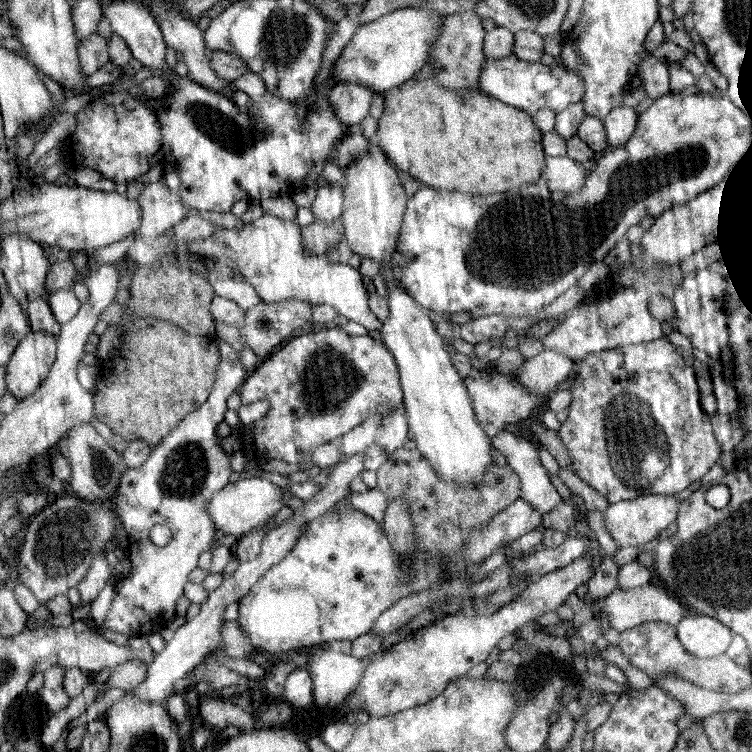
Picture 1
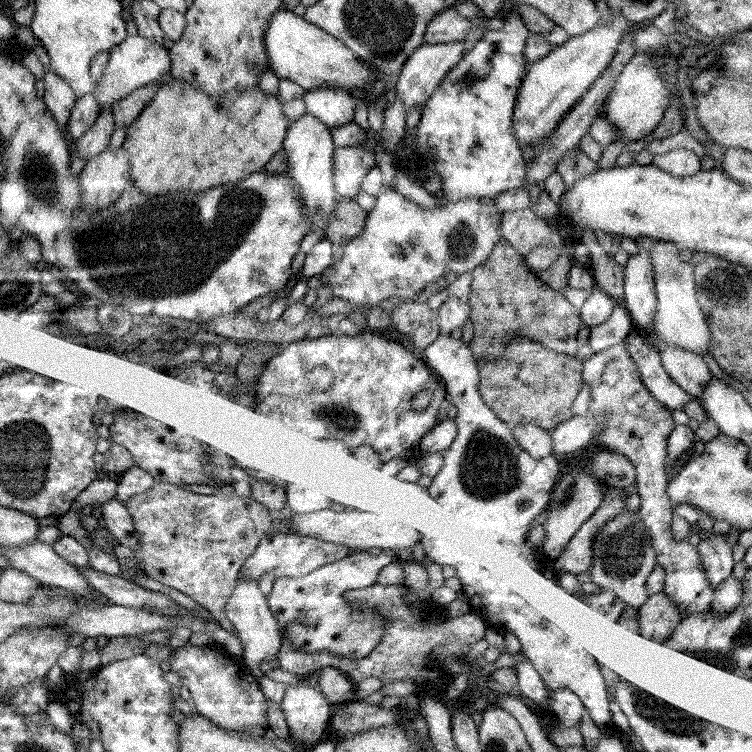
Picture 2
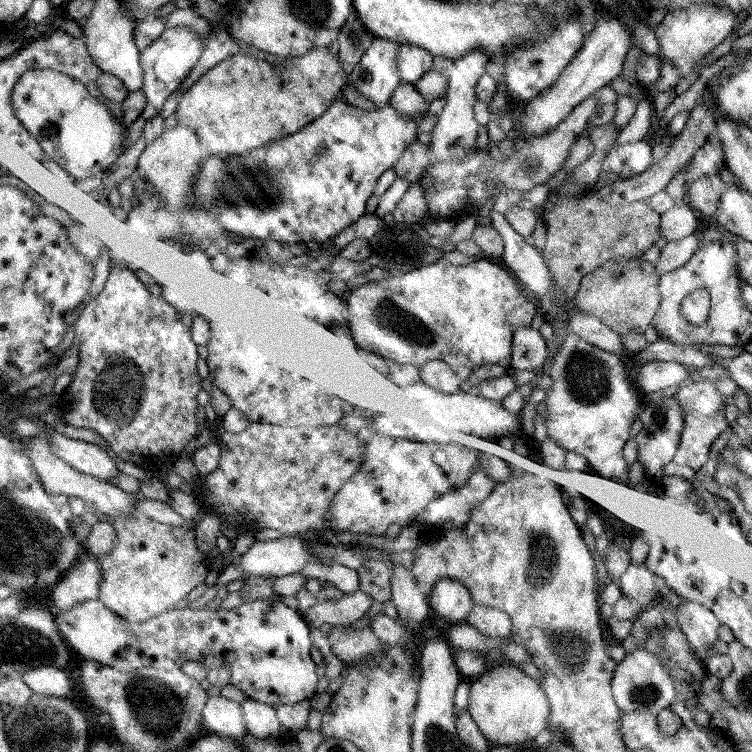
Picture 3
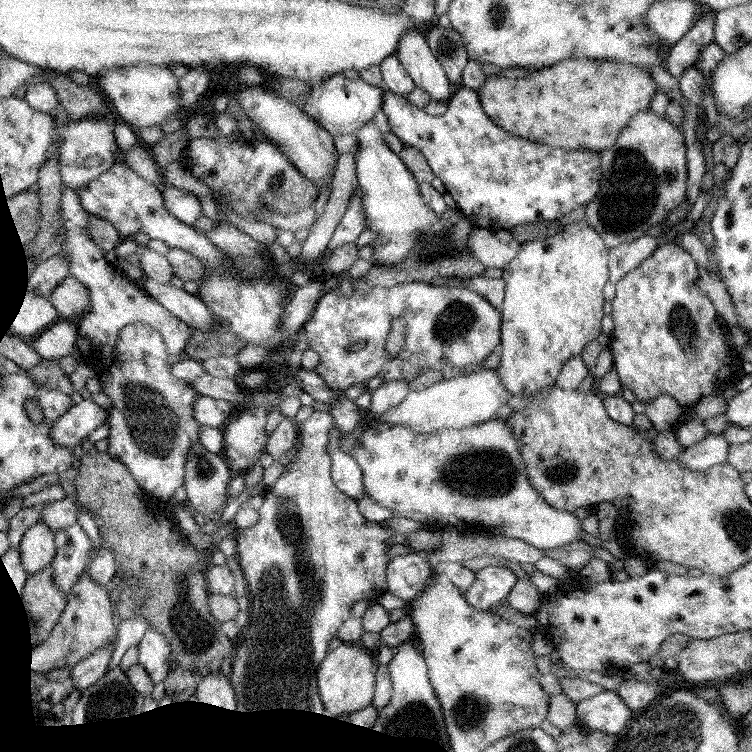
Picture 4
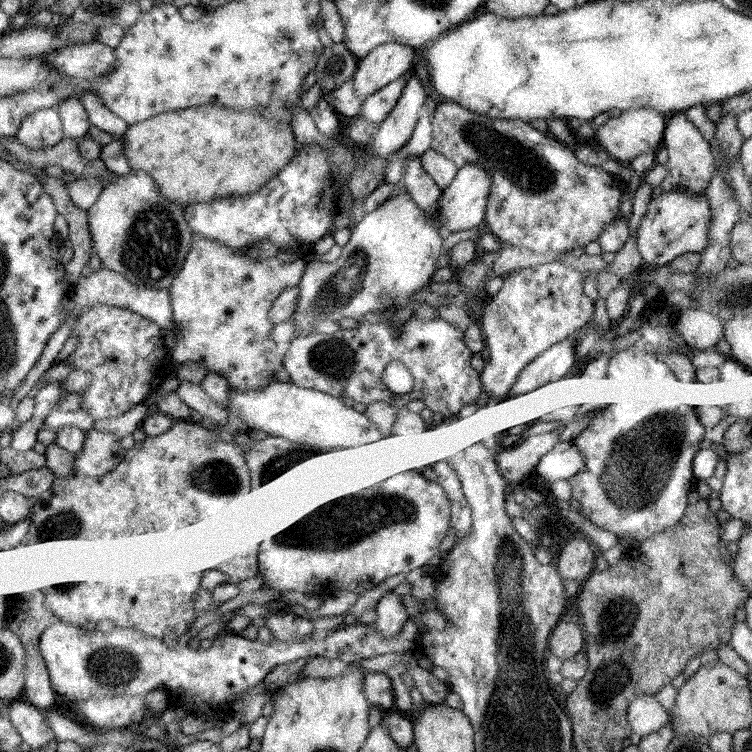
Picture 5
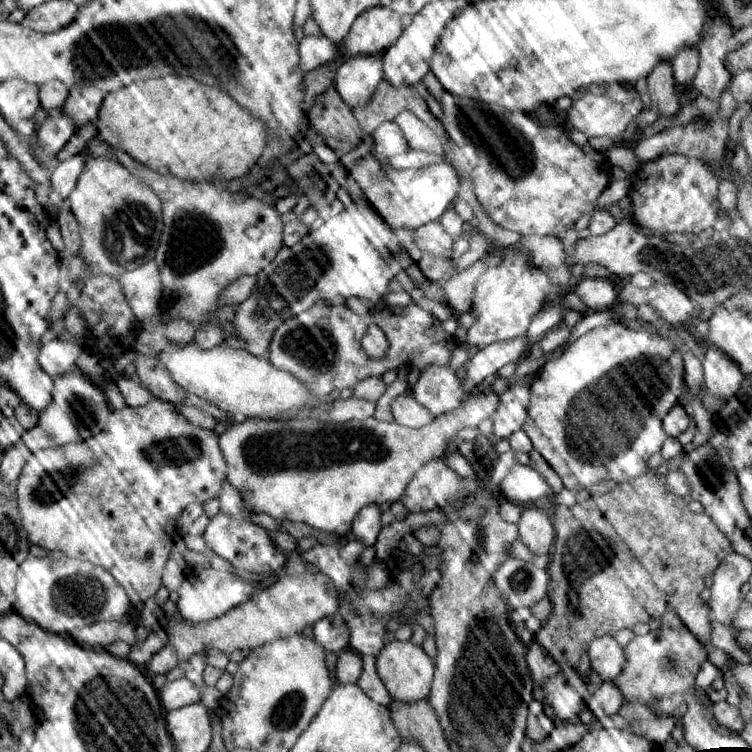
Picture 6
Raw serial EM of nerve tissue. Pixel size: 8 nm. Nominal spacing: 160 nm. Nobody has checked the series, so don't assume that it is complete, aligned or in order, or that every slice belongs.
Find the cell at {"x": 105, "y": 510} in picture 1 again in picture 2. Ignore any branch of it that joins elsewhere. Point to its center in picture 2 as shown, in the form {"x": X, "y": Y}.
{"x": 623, "y": 564}

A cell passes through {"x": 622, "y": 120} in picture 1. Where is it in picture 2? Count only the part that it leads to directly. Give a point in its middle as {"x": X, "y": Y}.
{"x": 57, "y": 95}

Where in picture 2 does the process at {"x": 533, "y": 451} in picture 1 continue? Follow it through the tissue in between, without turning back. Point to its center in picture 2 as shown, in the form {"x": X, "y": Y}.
{"x": 135, "y": 482}

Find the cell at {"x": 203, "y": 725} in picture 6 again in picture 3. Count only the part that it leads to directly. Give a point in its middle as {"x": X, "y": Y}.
{"x": 260, "y": 719}

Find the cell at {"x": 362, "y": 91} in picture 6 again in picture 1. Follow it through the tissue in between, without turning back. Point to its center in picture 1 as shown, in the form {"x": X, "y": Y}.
{"x": 350, "y": 104}

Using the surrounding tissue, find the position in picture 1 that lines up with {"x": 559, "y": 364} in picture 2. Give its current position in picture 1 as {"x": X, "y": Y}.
{"x": 119, "y": 364}

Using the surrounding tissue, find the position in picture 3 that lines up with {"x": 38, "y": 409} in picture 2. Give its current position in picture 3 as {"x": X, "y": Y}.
{"x": 137, "y": 350}

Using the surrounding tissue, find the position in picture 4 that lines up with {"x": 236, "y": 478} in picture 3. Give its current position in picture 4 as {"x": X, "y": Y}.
{"x": 588, "y": 442}

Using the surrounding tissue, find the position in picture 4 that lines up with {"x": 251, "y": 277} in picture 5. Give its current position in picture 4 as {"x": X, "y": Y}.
{"x": 534, "y": 237}

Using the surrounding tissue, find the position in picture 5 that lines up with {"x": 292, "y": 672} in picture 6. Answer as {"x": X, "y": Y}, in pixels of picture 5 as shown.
{"x": 325, "y": 730}

